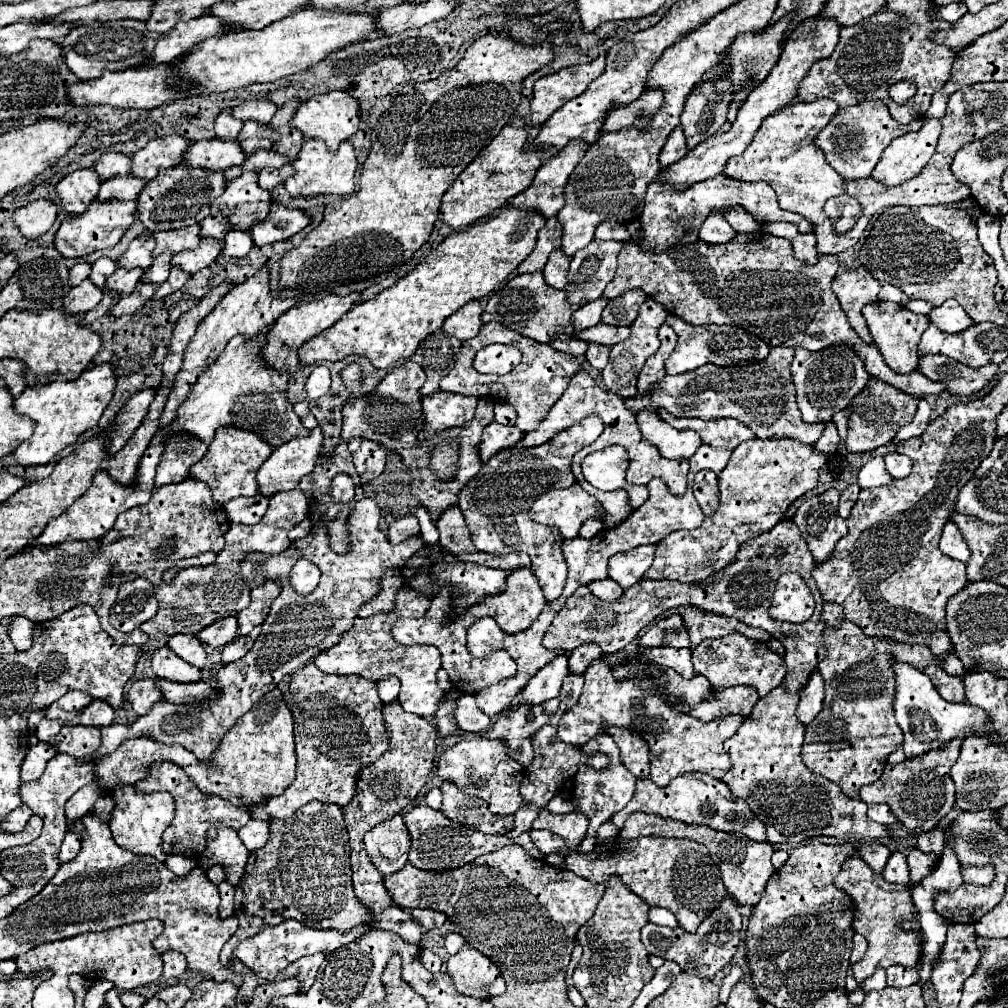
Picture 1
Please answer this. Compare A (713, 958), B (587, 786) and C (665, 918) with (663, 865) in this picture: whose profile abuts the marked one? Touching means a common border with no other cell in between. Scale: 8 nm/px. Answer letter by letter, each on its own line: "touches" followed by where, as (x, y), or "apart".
A: touches (704, 919)
B: touches (588, 851)
C: touches (669, 911)

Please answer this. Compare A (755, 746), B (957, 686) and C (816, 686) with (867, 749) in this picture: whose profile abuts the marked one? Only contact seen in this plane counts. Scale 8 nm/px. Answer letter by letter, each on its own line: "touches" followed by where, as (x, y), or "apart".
A: touches (819, 774)
B: touches (942, 670)
C: touches (823, 696)

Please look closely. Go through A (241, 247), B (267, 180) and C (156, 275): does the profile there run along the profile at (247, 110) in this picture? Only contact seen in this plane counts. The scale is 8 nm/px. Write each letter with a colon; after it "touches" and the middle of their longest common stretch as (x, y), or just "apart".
A: apart
B: apart
C: apart

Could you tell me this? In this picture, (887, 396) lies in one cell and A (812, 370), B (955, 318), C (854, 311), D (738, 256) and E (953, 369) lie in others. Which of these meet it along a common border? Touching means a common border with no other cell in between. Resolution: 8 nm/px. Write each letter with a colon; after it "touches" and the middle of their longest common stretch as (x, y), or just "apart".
A: touches (859, 391)
B: apart
C: apart
D: touches (893, 385)
E: apart

